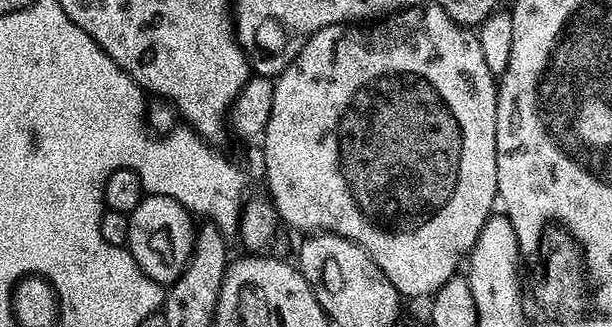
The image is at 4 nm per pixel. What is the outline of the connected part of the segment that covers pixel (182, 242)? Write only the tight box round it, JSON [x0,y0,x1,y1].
[126,195,195,286]

